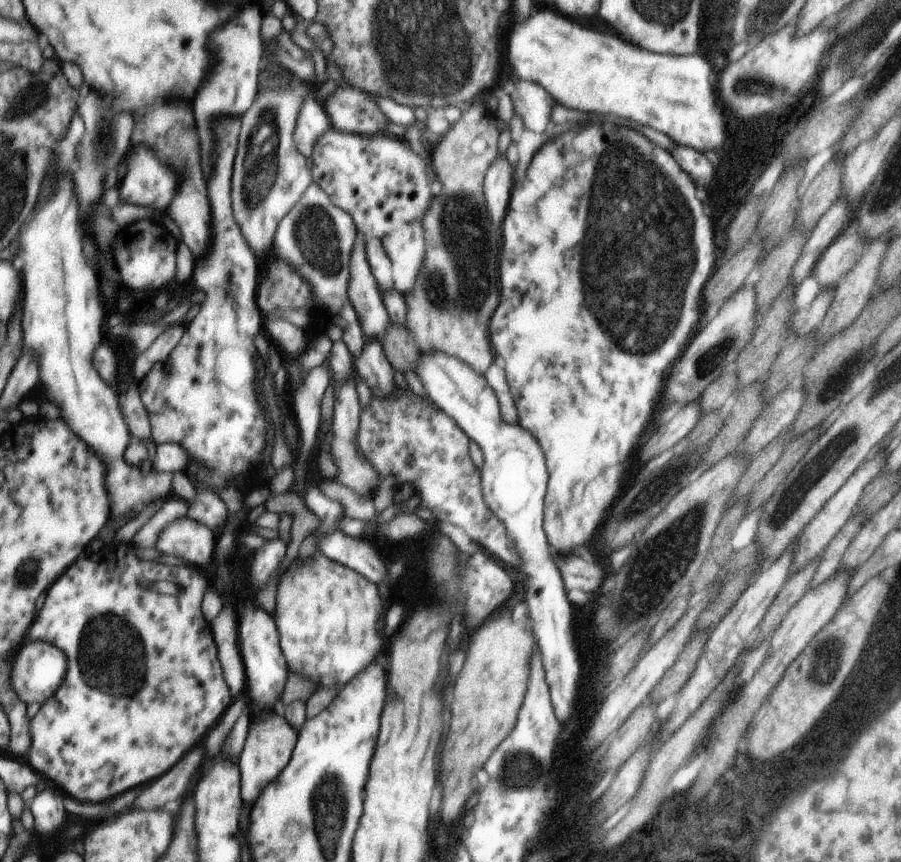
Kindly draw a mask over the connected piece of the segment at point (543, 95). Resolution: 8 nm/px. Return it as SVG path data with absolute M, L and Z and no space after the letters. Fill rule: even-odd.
M515 80L509 92L514 106L513 110L522 117L524 124L530 130L540 134L546 128L548 120L550 120L550 110L552 110L552 104L554 104L554 100L550 98L550 94L544 88L540 88L538 84L522 80Z

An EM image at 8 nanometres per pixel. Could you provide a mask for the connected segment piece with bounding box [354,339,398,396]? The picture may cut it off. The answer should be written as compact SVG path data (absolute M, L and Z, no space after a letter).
M368 339L354 366L360 378L368 382L374 396L388 396L394 389L398 389L392 377L392 366L384 354L380 340Z

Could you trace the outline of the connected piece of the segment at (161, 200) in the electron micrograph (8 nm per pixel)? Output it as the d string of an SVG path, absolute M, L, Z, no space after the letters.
M142 144L133 148L127 163L127 177L119 186L122 202L172 204L180 188L180 176L170 166L164 166L158 156Z

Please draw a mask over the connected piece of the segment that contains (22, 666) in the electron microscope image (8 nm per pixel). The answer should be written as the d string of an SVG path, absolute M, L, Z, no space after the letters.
M38 639L20 652L13 683L22 700L36 704L56 694L68 671L68 653L51 642Z

